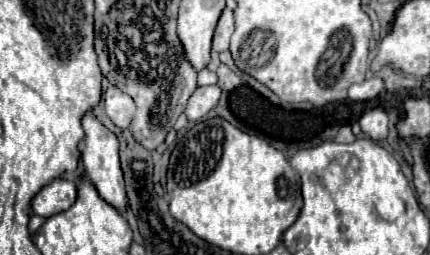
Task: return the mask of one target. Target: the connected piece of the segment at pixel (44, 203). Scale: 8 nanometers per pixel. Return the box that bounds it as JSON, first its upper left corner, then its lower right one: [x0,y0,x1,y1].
[32,180,78,216]

